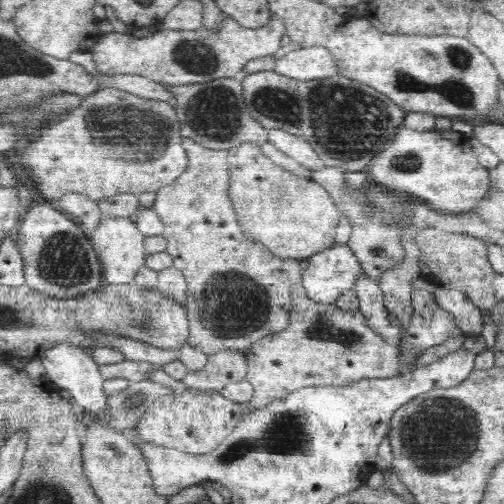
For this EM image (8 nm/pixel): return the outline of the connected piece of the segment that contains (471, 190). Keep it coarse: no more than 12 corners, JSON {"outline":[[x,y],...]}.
{"outline":[[469,135],[397,136],[368,178],[440,213],[473,211],[488,170]]}

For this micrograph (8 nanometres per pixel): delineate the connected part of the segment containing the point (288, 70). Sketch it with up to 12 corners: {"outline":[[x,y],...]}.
{"outline":[[300,47],[273,72],[312,81],[336,75],[327,48]]}

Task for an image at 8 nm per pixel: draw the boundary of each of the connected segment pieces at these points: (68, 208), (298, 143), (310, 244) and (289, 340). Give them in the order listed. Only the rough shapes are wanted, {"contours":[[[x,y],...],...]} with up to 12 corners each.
{"contours":[[[79,193],[50,204],[87,233],[103,218],[98,202]],[[282,130],[268,132],[268,142],[310,170],[324,161],[303,137]],[[256,143],[227,150],[246,234],[283,259],[332,248],[329,192]],[[292,287],[290,320],[245,352],[251,409],[401,374],[360,311]]]}

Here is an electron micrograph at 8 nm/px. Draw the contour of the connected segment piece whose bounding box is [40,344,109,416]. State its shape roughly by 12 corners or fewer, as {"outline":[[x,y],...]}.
{"outline":[[74,344],[42,352],[44,379],[96,416],[107,410],[104,378]]}

